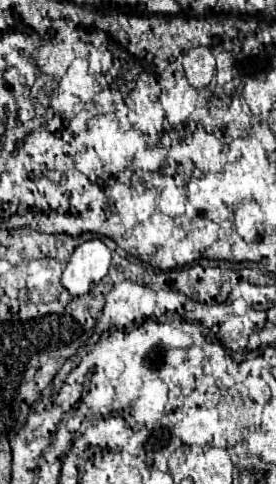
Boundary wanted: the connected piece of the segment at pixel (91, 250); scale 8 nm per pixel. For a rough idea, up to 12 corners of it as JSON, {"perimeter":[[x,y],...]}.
{"perimeter":[[99,239],[81,243],[63,287],[85,295],[109,271],[111,251]]}

